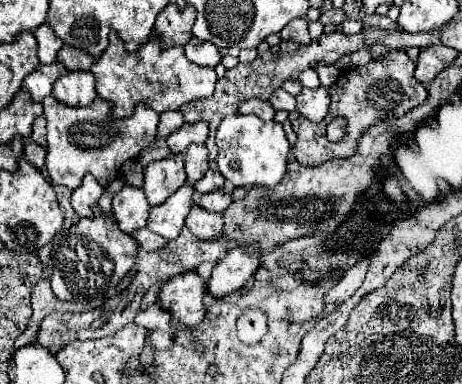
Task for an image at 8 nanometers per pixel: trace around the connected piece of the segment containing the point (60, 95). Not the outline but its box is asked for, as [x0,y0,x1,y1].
[54,70,96,106]

